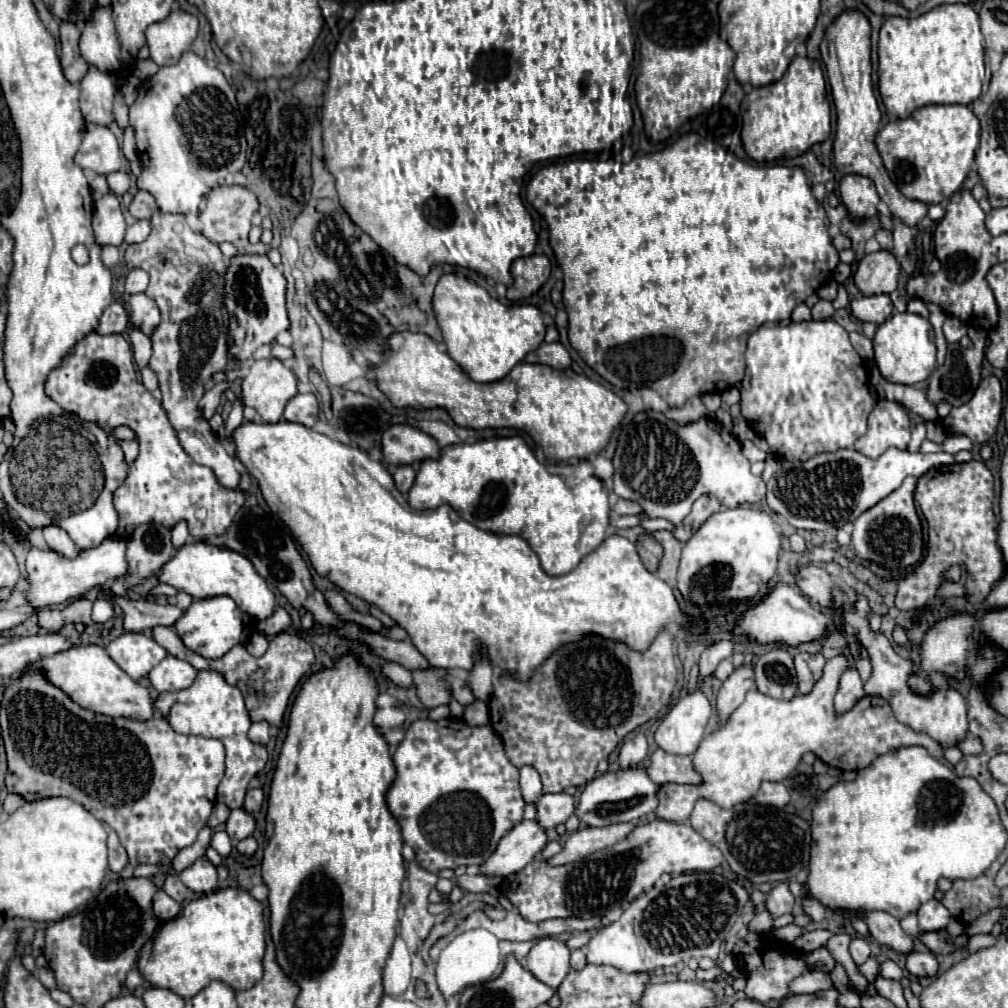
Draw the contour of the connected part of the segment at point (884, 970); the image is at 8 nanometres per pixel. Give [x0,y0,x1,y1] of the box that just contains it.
[881,961,903,981]

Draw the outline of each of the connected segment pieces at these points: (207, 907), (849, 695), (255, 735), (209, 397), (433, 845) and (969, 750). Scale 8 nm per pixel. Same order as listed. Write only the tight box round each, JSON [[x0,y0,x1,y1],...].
[[135,887,263,999],[835,667,865,713],[249,723,269,745],[199,381,231,419],[387,717,525,873],[959,737,983,755]]

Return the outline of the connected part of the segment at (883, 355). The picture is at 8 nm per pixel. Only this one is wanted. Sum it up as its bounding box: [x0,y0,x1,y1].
[875,313,937,385]

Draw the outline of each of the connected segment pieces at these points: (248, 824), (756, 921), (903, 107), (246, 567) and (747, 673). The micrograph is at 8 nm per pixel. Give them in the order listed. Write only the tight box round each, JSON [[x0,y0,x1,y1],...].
[[225,809,255,841],[747,911,773,933],[879,5,983,119],[159,543,275,621],[717,665,755,721]]

